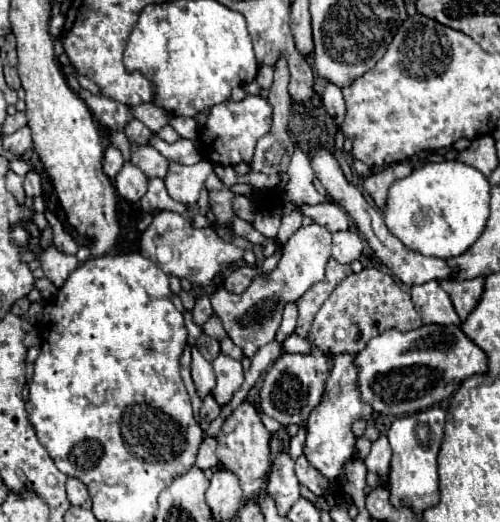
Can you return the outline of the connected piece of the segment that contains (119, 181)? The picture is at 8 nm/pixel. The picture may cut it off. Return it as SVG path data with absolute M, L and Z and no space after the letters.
M129 161L121 167L121 173L115 177L115 189L117 193L127 201L139 201L147 193L149 179Z

